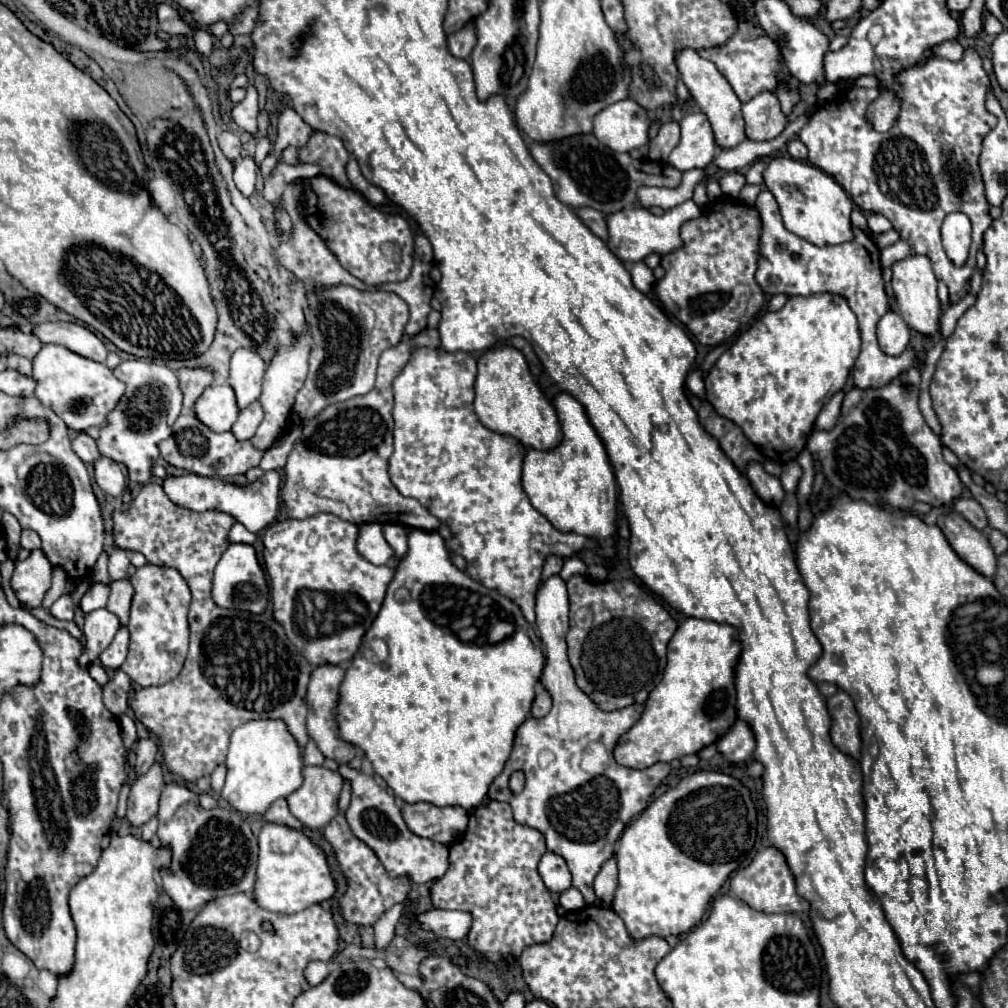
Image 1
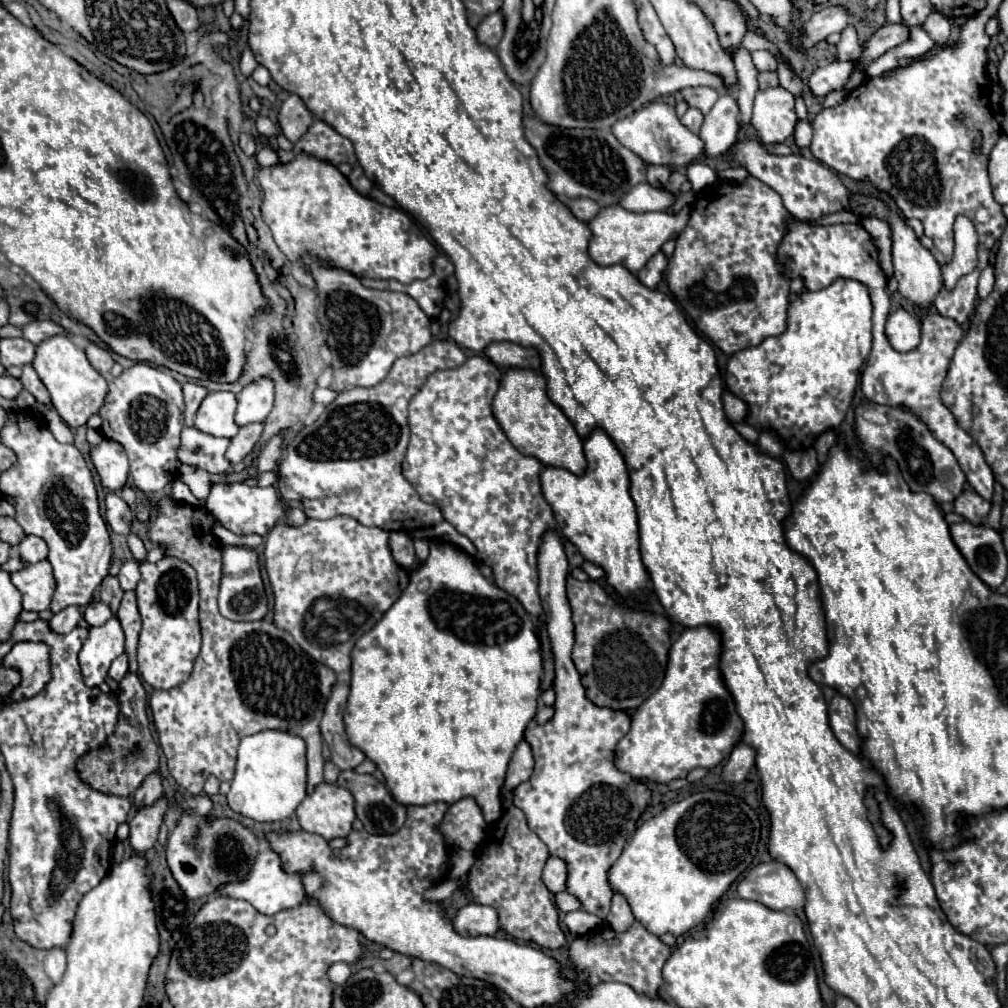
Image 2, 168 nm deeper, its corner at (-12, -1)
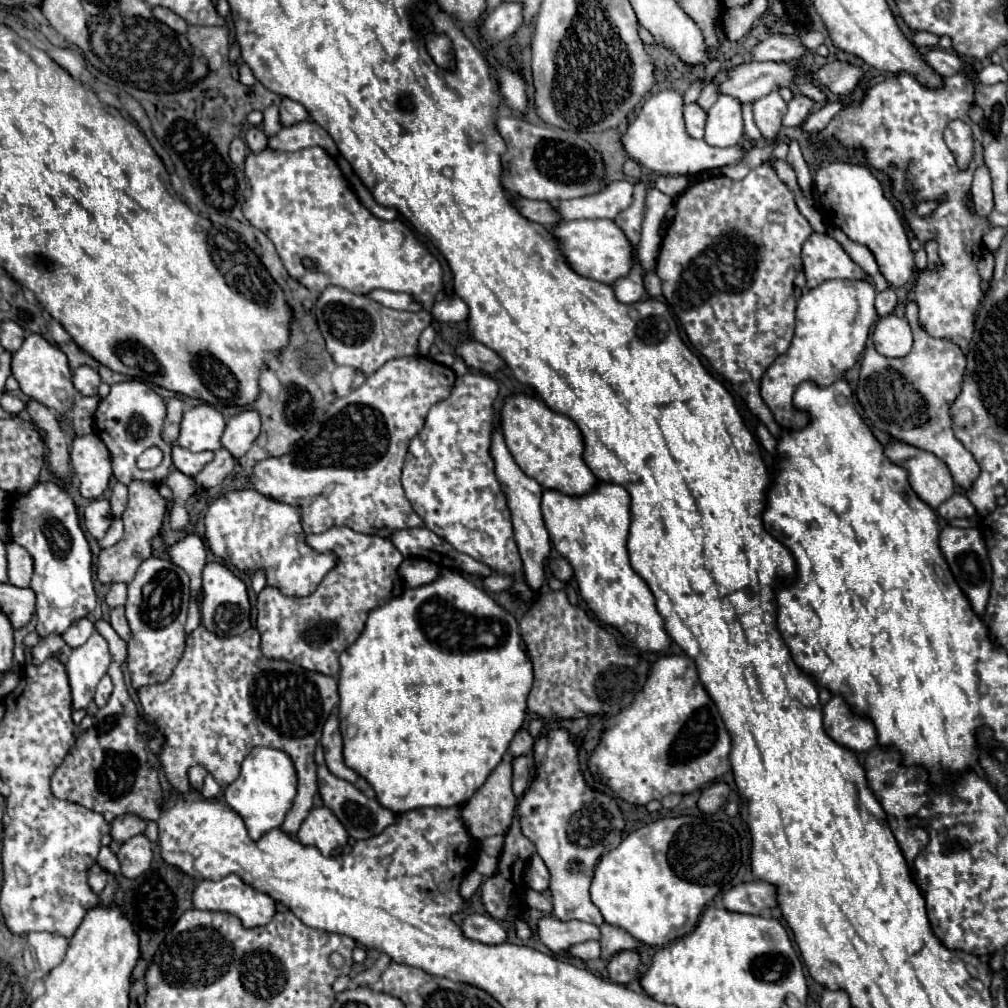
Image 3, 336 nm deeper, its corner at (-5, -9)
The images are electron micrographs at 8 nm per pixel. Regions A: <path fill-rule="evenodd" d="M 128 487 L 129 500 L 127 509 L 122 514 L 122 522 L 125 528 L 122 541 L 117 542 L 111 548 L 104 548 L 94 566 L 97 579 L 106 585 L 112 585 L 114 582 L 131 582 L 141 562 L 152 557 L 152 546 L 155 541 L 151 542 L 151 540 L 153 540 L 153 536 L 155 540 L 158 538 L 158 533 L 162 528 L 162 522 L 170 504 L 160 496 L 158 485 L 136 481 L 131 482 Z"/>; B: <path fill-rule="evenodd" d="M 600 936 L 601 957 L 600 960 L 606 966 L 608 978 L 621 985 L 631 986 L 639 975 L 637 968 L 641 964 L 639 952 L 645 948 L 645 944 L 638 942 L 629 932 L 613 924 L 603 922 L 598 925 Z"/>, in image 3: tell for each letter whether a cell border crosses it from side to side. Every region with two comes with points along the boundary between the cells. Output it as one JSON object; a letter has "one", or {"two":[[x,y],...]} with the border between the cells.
{"A":"one","B":{"two":[[634,950],[632,948],[622,949],[603,962]]}}

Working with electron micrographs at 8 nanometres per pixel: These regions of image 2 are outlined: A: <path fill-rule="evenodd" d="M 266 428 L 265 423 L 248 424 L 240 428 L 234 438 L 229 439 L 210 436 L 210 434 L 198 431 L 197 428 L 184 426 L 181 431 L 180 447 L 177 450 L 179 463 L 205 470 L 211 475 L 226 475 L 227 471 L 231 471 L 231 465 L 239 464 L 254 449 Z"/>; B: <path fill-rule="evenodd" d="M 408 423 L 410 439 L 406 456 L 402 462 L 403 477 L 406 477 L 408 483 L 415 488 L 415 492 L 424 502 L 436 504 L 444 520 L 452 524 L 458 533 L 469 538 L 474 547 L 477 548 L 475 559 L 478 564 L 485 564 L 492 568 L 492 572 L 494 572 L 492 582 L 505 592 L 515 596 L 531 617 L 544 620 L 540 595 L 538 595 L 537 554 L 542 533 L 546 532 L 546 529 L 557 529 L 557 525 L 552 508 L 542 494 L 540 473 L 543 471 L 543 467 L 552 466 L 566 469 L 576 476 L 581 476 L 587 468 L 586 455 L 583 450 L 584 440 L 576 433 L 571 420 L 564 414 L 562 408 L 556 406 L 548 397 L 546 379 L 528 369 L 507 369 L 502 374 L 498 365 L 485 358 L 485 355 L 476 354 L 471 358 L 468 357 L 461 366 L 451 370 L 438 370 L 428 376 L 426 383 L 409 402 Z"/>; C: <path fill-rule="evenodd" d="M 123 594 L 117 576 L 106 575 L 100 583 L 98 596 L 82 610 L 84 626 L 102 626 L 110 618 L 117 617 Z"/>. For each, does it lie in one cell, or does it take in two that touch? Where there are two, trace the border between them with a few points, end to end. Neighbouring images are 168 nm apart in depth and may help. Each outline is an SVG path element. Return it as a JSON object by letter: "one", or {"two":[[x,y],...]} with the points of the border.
{"A":{"two":[[230,439],[224,457],[231,464]]},"B":{"two":[[503,374],[493,395],[493,416],[507,439],[520,452],[535,457],[543,466]]},"C":{"two":[[97,596],[109,608],[113,616]]}}

